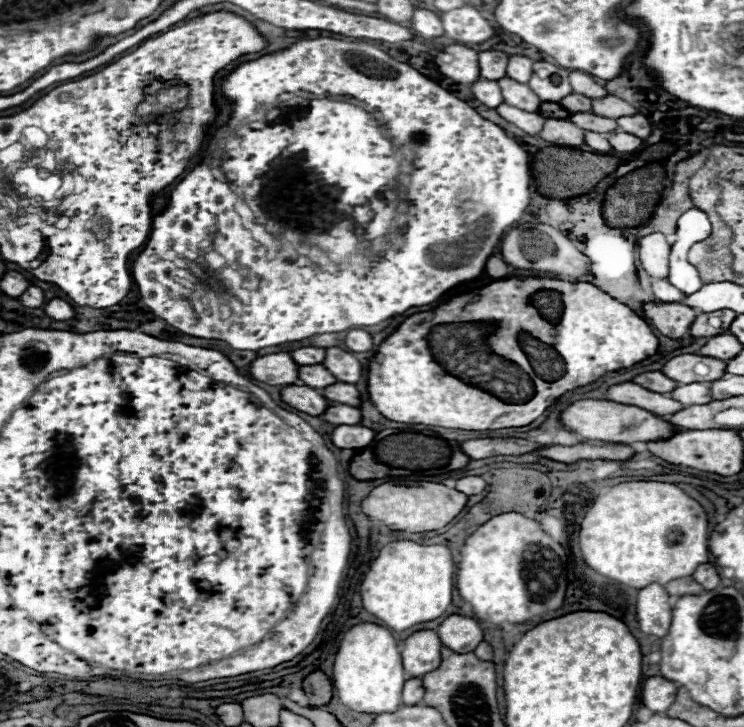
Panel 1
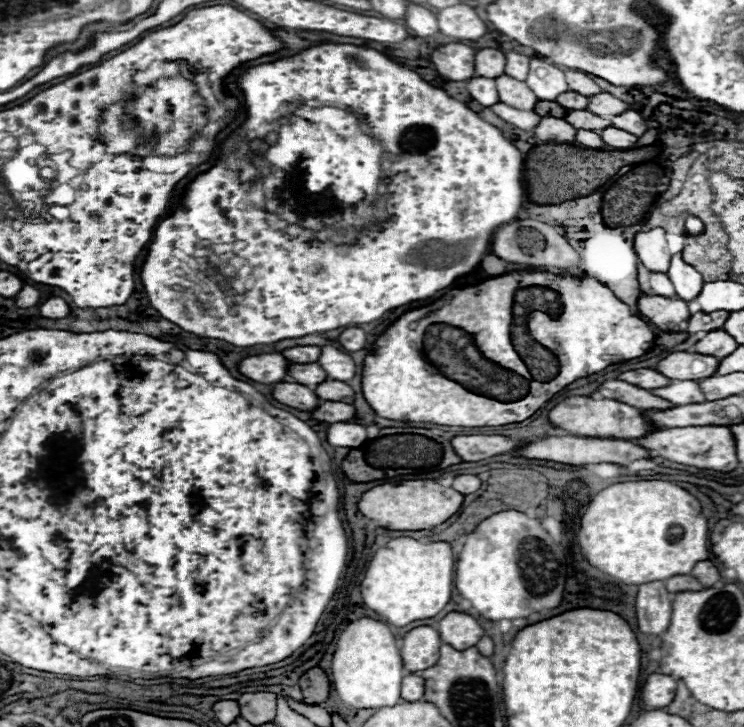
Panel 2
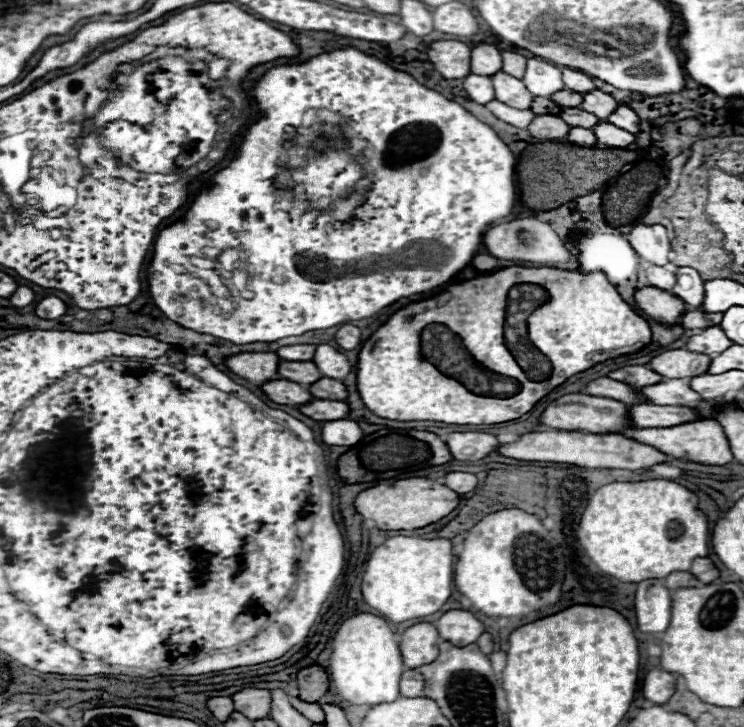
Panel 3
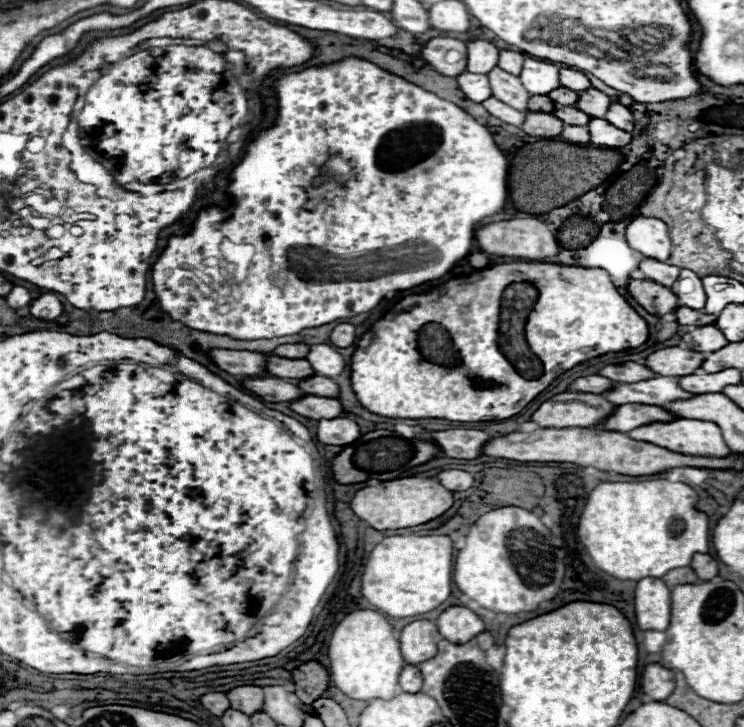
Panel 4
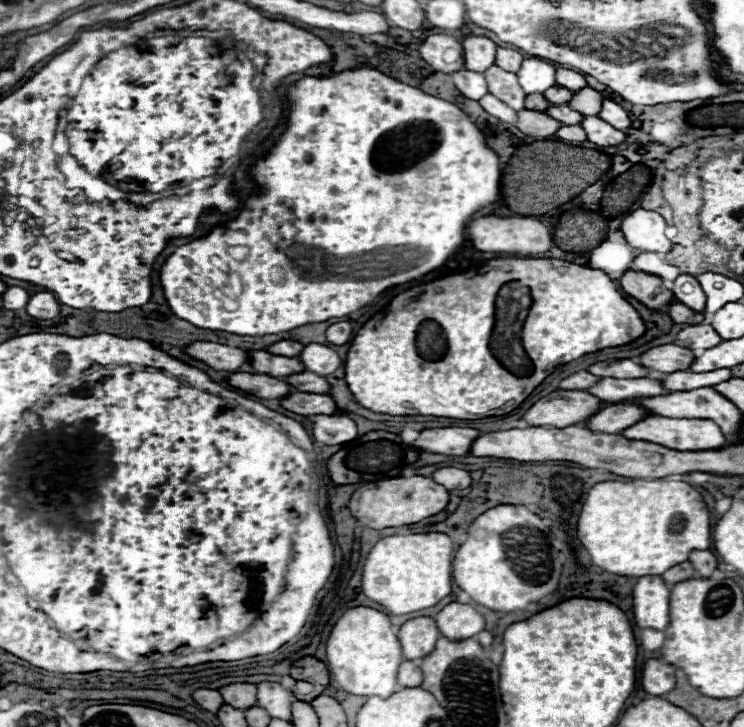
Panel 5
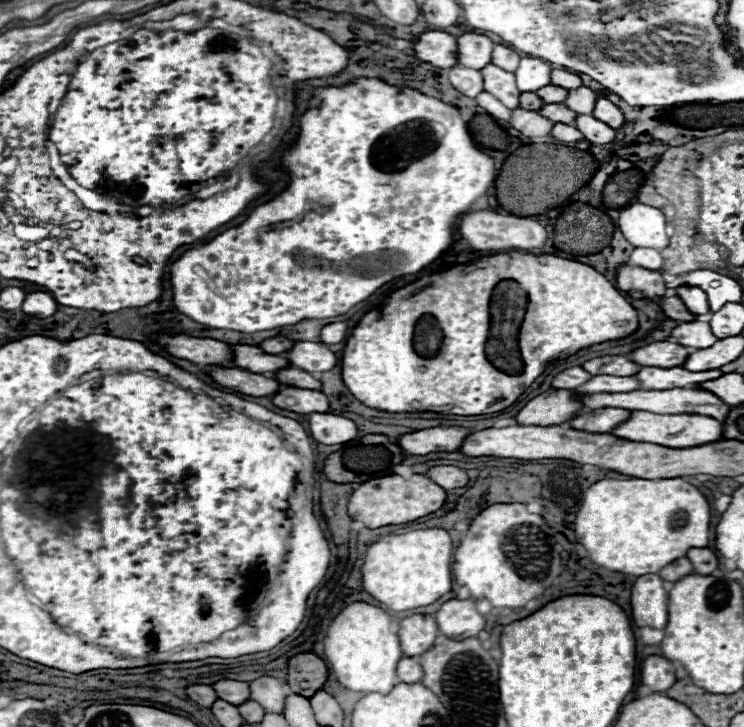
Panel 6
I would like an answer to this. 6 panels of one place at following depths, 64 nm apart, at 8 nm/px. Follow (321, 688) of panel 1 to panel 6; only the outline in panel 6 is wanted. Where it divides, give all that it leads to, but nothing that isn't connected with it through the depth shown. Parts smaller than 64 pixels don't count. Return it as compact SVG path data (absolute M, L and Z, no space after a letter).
M312 652L298 654L288 662L288 684L294 694L312 698L328 678L324 660Z

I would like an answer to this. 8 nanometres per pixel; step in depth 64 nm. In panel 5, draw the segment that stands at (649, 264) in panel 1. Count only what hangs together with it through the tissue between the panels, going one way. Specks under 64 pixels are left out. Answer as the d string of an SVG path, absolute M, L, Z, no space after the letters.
M636 208L628 212L622 220L622 232L628 244L642 252L656 252L656 254L668 254L670 252L670 240L666 238L666 222L660 214L648 212L642 208Z

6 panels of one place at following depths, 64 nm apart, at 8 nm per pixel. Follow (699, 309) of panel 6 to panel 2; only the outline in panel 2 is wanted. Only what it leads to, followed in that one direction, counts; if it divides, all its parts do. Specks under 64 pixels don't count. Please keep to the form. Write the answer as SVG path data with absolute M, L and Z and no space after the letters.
M682 252L672 256L668 278L672 280L672 284L676 288L676 294L686 302L696 298L698 292L704 286L704 280L702 280L700 272L682 260Z

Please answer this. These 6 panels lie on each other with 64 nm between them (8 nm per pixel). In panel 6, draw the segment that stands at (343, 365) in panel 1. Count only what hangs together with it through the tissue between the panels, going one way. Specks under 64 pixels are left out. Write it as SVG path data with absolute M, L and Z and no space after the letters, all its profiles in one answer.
M296 342L294 350L290 350L284 356L292 362L292 366L310 374L328 372L338 364L336 354L330 352L322 342Z

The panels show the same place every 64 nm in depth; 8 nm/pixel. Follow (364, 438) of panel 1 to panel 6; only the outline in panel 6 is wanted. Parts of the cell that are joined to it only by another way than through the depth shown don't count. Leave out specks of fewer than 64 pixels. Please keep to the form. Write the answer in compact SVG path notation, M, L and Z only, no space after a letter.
M314 412L310 414L310 434L320 444L344 444L354 440L358 434L356 424L350 418Z

